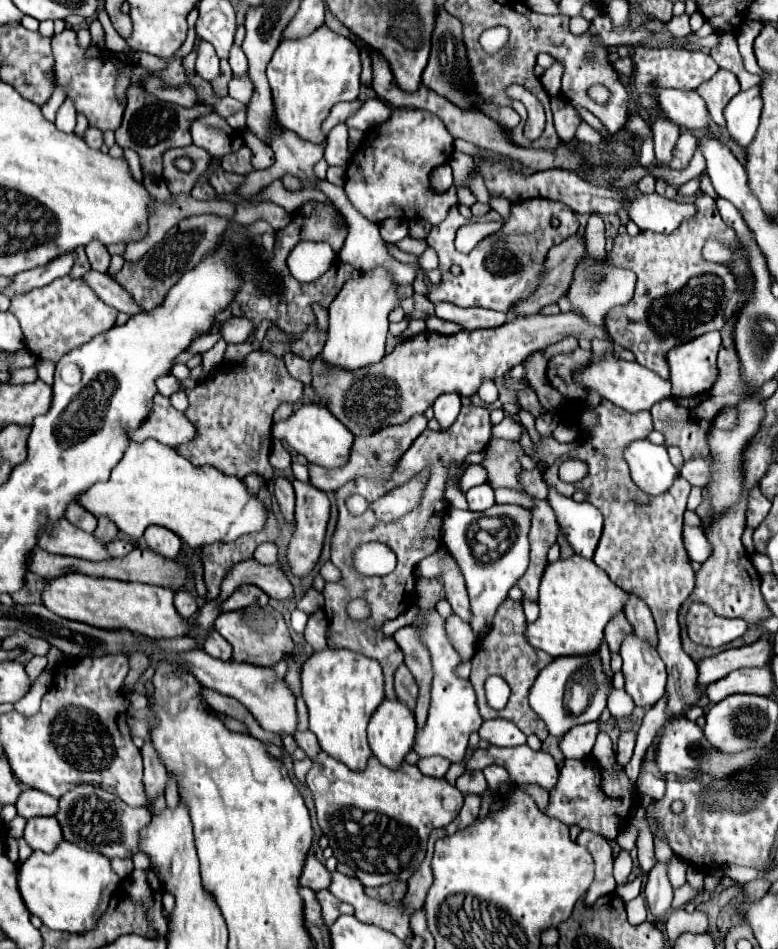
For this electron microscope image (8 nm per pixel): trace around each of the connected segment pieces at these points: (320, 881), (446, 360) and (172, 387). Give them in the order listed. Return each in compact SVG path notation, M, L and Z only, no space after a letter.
M308 854L302 876L300 876L300 886L308 886L316 892L316 890L328 888L328 882L330 882L330 872L326 870L326 866L318 862L314 854Z
M574 312L558 316L524 316L496 328L480 328L452 336L424 330L414 338L402 340L376 366L368 366L356 374L328 374L328 370L320 366L320 360L314 358L312 386L314 390L324 390L324 394L328 394L328 402L332 402L328 410L354 436L364 436L384 426L402 424L412 414L424 414L440 394L458 392L458 396L472 396L484 378L494 380L508 374L512 366L522 364L532 352L544 350L566 336L592 340L606 338L608 334L602 328L588 326L588 322L582 322Z
M162 376L162 378L156 380L156 388L158 388L158 392L160 392L162 396L172 396L180 386L182 386L182 384L180 384L180 381L176 380L174 376Z

